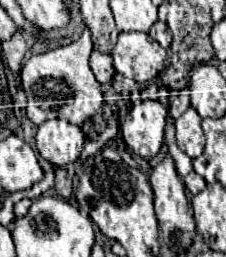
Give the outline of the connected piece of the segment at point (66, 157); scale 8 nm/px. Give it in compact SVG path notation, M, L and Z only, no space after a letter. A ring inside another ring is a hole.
M62 119L44 121L36 133L36 147L40 155L54 167L66 167L68 163L74 163L80 157L84 143L86 135L82 129Z

